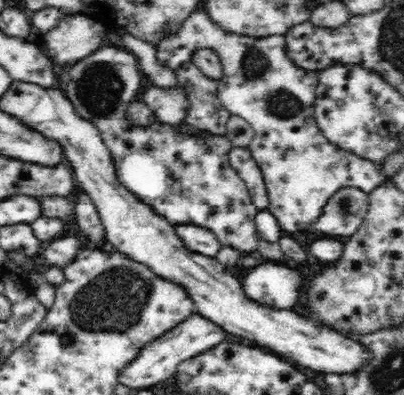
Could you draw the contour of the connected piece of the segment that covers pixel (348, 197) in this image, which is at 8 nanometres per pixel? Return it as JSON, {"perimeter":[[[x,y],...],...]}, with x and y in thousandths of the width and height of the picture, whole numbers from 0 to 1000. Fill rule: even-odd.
{"perimeter":[[[847,473],[797,524],[797,542],[780,554],[780,572],[770,577],[770,587],[804,587],[819,597],[874,597],[896,570],[911,527],[913,494],[903,484],[884,473]]]}

